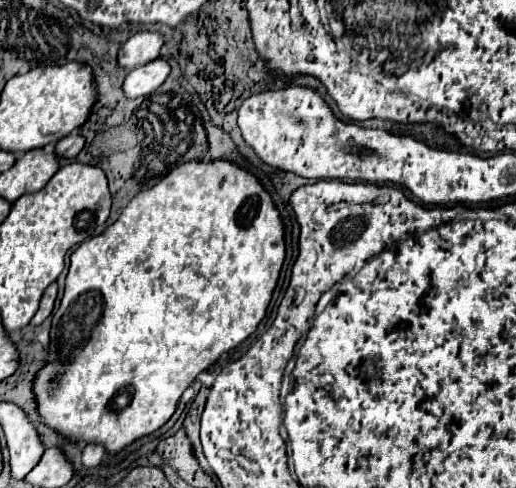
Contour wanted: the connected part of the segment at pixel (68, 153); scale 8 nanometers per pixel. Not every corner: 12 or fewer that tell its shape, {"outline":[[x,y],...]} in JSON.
{"outline":[[75,130],[57,142],[59,158],[75,158],[85,144]]}

